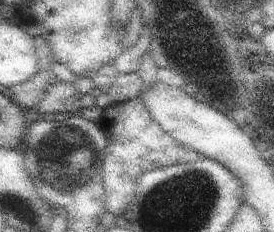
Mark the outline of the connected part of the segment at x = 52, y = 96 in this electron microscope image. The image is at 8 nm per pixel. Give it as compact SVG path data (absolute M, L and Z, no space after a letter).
M58 79L45 94L45 98L39 102L36 112L63 113L73 112L78 114L82 110L81 92L72 83Z

